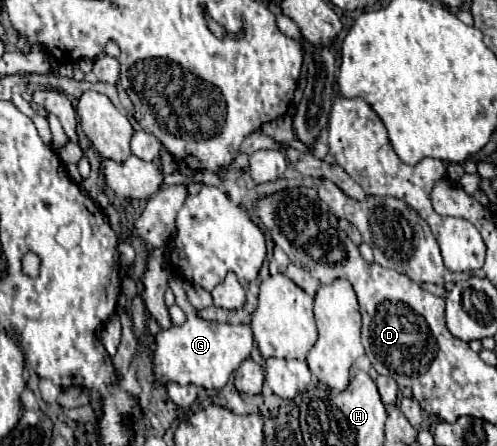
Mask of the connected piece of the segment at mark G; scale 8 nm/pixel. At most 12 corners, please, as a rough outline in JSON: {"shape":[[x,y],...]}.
{"shape":[[186,313],[154,341],[162,383],[222,389],[254,349],[248,325]]}

